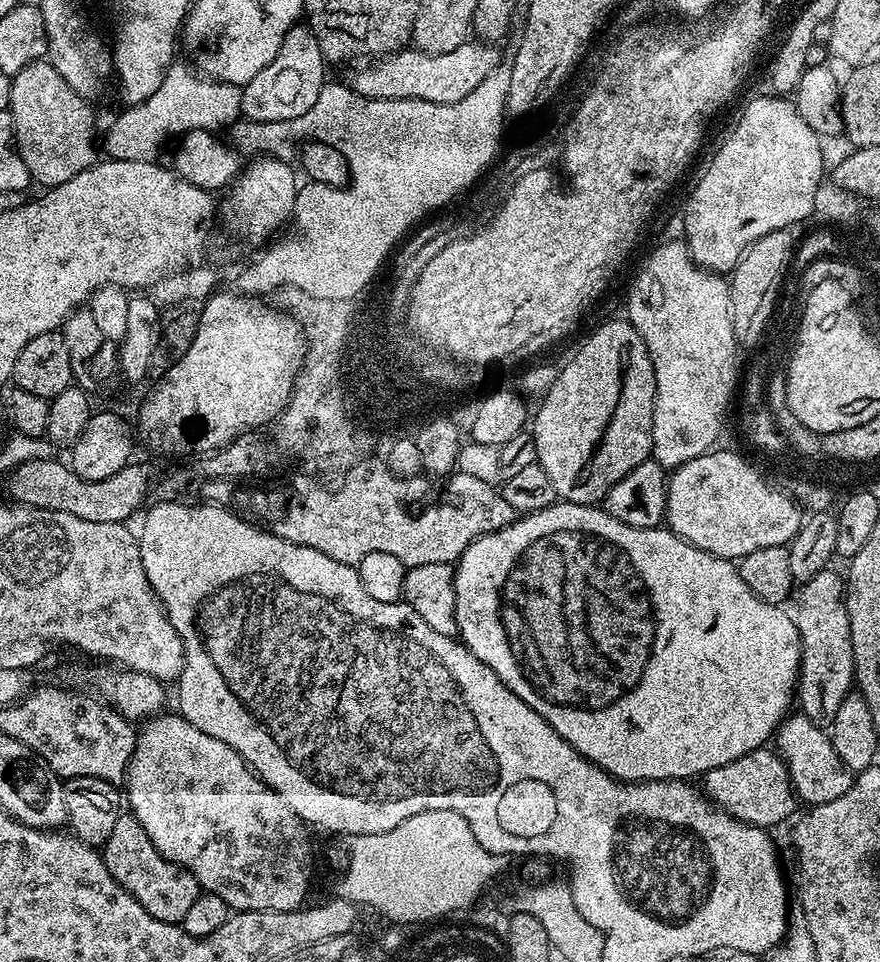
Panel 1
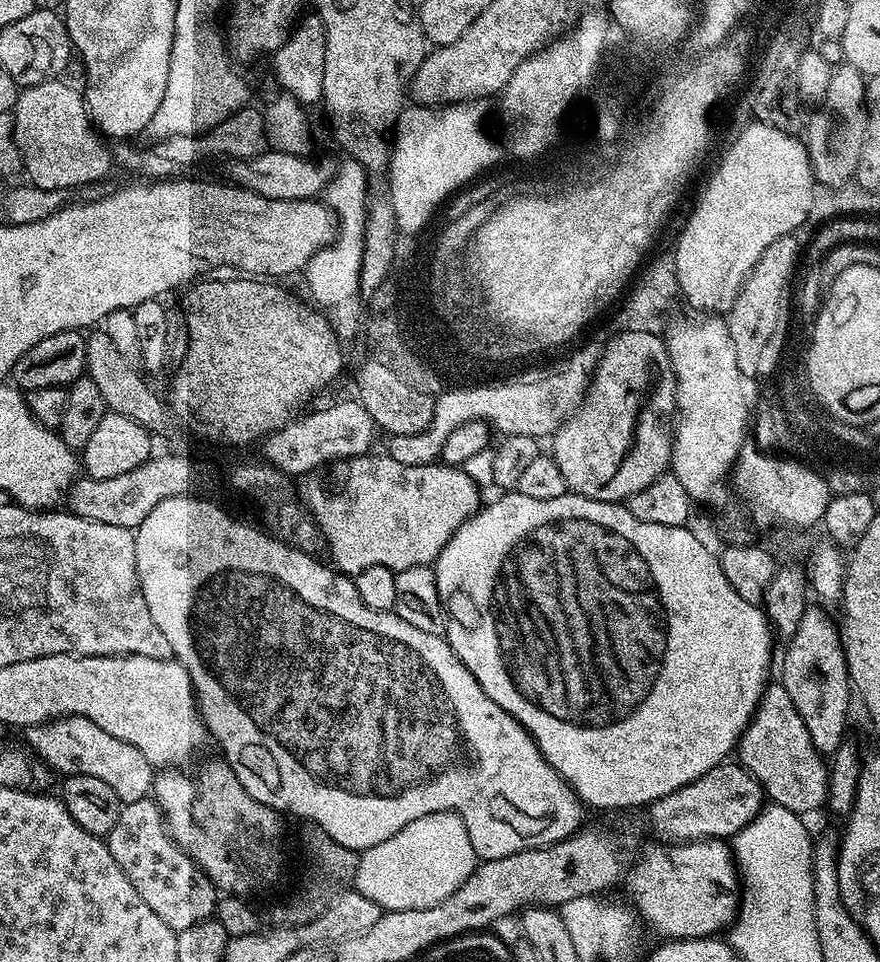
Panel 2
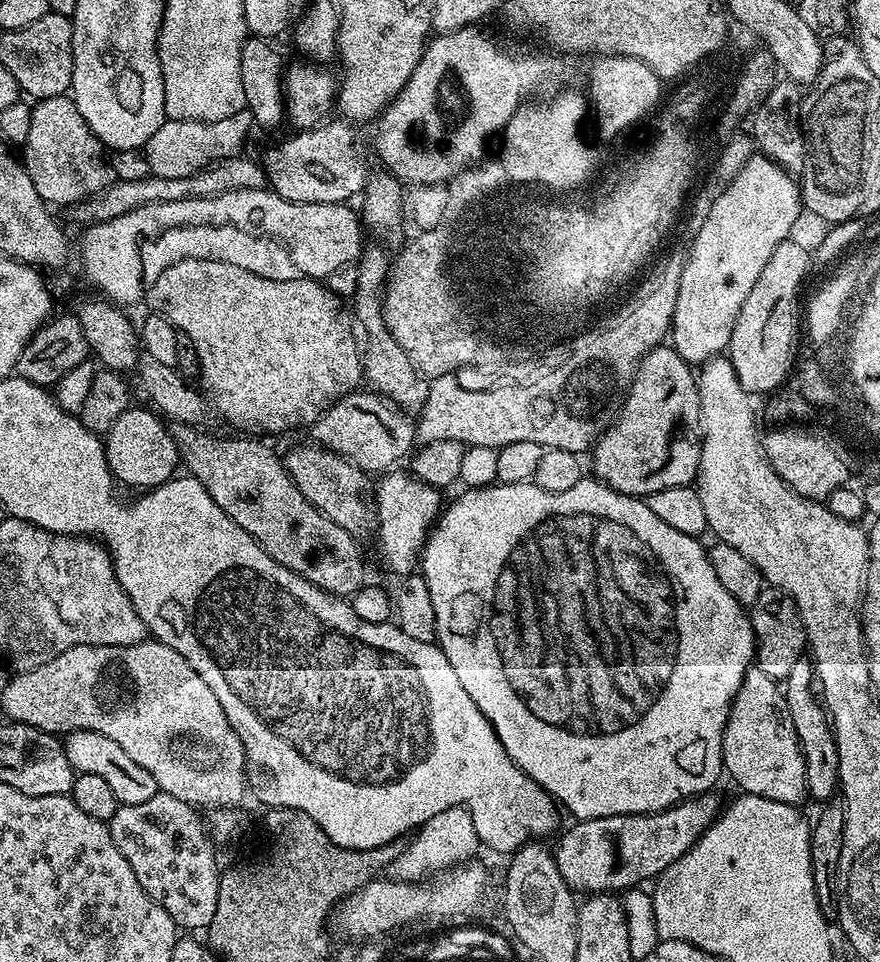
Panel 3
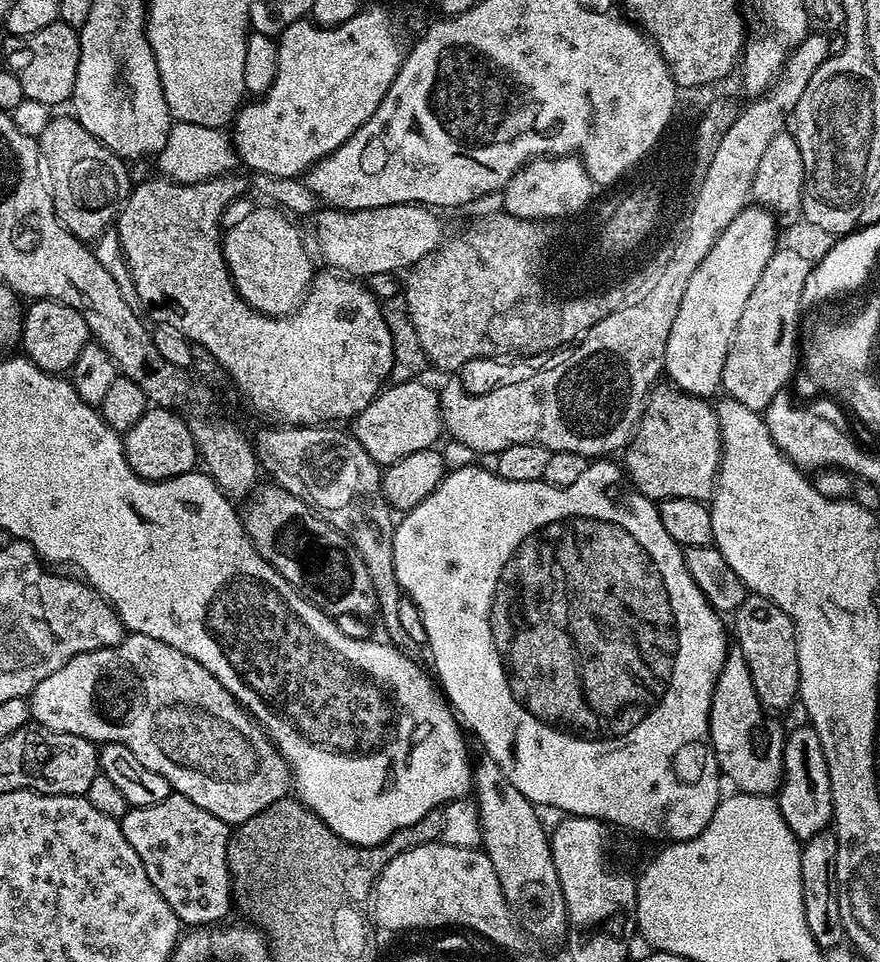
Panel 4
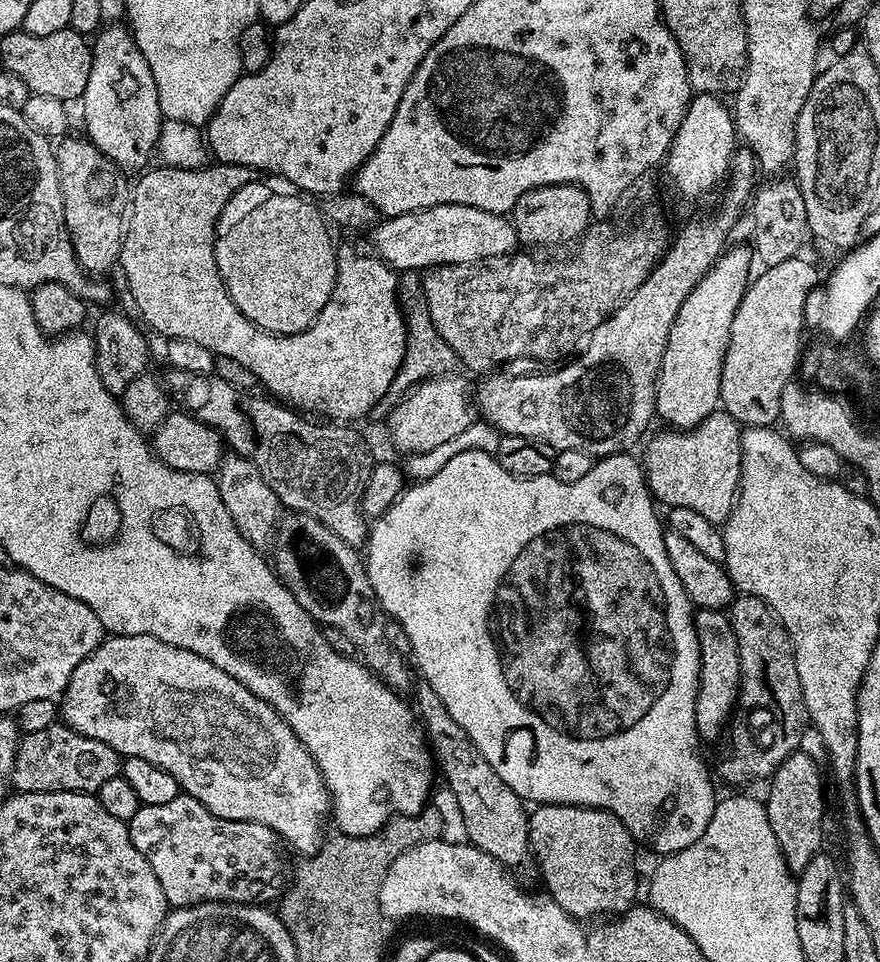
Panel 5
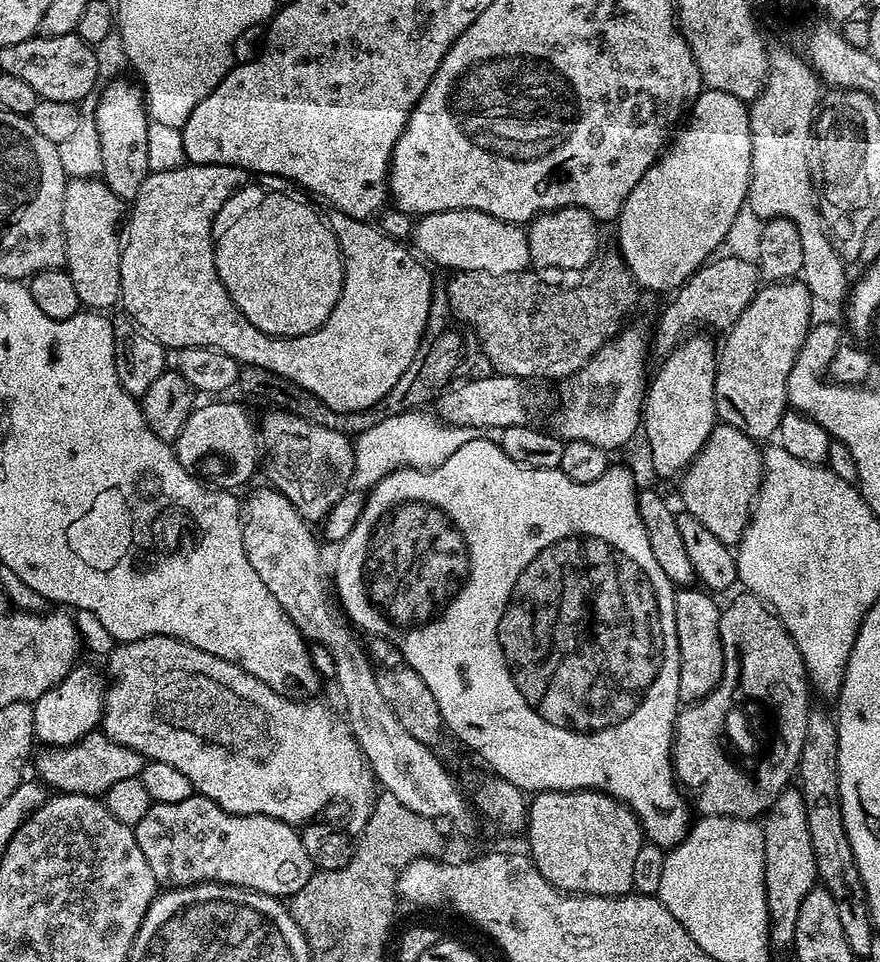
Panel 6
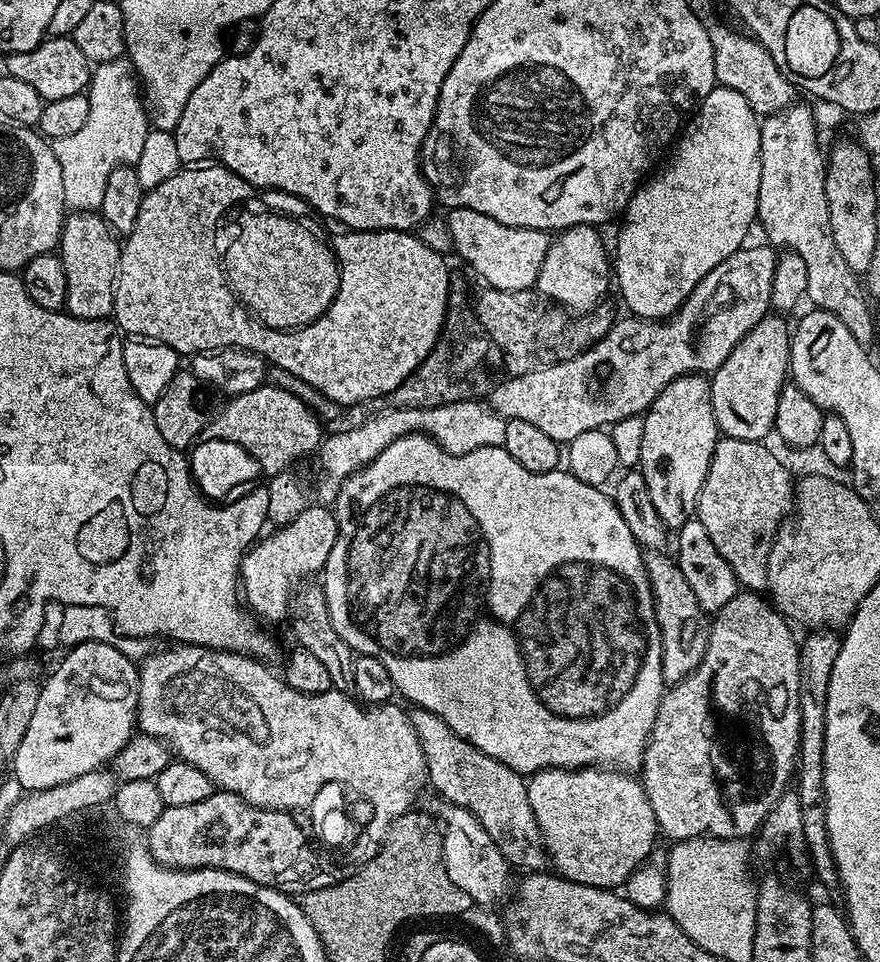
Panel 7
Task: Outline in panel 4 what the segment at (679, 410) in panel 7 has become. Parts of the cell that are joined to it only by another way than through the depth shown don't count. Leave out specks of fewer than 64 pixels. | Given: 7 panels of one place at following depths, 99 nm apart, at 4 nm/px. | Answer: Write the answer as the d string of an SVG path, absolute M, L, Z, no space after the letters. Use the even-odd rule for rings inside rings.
M763 206L743 208L722 230L718 242L702 258L702 266L694 270L690 282L686 285L686 295L682 306L678 306L678 318L670 330L664 355L664 372L671 383L687 396L712 398L716 388L721 387L722 370L726 366L726 354L732 345L734 334L738 330L738 321L742 310L754 291L766 262L776 252L777 217Z

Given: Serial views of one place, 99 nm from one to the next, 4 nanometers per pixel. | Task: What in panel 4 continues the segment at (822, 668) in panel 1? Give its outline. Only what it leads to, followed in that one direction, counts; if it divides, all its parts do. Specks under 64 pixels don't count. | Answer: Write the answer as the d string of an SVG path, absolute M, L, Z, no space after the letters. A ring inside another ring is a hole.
M810 726L796 728L784 738L784 779L780 781L778 803L786 826L803 842L814 834L825 831L832 824L832 795L830 794L830 770L822 741Z

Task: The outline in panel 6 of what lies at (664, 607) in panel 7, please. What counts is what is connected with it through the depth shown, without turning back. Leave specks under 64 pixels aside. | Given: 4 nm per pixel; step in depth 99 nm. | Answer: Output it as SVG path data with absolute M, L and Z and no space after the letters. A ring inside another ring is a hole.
M684 586L676 593L674 602L674 622L678 626L678 650L680 651L680 673L678 674L678 690L681 701L691 706L704 702L711 697L724 673L724 647L720 637L721 605L716 605L717 597L696 586Z

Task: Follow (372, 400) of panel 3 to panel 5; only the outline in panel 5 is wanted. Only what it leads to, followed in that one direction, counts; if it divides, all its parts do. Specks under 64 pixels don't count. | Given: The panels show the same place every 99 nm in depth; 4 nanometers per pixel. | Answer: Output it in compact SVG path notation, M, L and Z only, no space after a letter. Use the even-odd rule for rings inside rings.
M460 374L451 376L440 376L438 379L430 379L413 389L404 397L402 403L395 407L386 421L386 427L390 432L393 444L405 455L421 454L422 452L434 450L438 446L454 442L454 438L463 437L466 429L474 423L474 406L470 384L460 377Z

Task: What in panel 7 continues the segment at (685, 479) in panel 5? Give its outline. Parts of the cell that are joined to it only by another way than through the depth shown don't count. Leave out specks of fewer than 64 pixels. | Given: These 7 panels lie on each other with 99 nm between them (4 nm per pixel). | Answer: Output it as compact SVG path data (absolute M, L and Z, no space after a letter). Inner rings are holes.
M724 436L717 439L716 449L712 455L712 465L708 471L706 482L700 491L698 501L698 518L702 526L706 526L714 546L718 546L718 554L730 562L730 570L734 570L736 583L741 589L763 593L768 588L768 555L776 543L784 519L789 519L794 508L794 479L788 468L768 449L767 443L758 440L743 440Z

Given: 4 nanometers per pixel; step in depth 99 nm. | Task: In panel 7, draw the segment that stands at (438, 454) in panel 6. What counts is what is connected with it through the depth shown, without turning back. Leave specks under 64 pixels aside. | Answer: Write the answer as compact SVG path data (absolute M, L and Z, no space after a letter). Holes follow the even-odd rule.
M468 400L458 403L446 403L430 408L390 408L383 407L379 412L371 413L357 429L345 433L329 433L318 449L320 466L323 471L316 484L317 501L330 504L335 501L340 486L353 473L360 471L374 460L390 443L398 437L413 432L430 436L444 452L461 456L476 449L503 447L506 438L506 419L498 415L489 405L482 403L480 412L468 412ZM496 422L496 424L492 424Z

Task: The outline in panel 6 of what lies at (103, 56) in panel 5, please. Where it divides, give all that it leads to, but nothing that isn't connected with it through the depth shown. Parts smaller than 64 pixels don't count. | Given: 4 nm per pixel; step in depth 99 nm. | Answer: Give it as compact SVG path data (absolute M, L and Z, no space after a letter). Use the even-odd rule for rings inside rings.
M115 79L112 88L97 101L95 117L98 138L101 140L101 173L104 184L118 194L125 202L136 199L142 182L148 177L146 162L146 130L150 123L147 107L144 103L142 88L139 83Z

